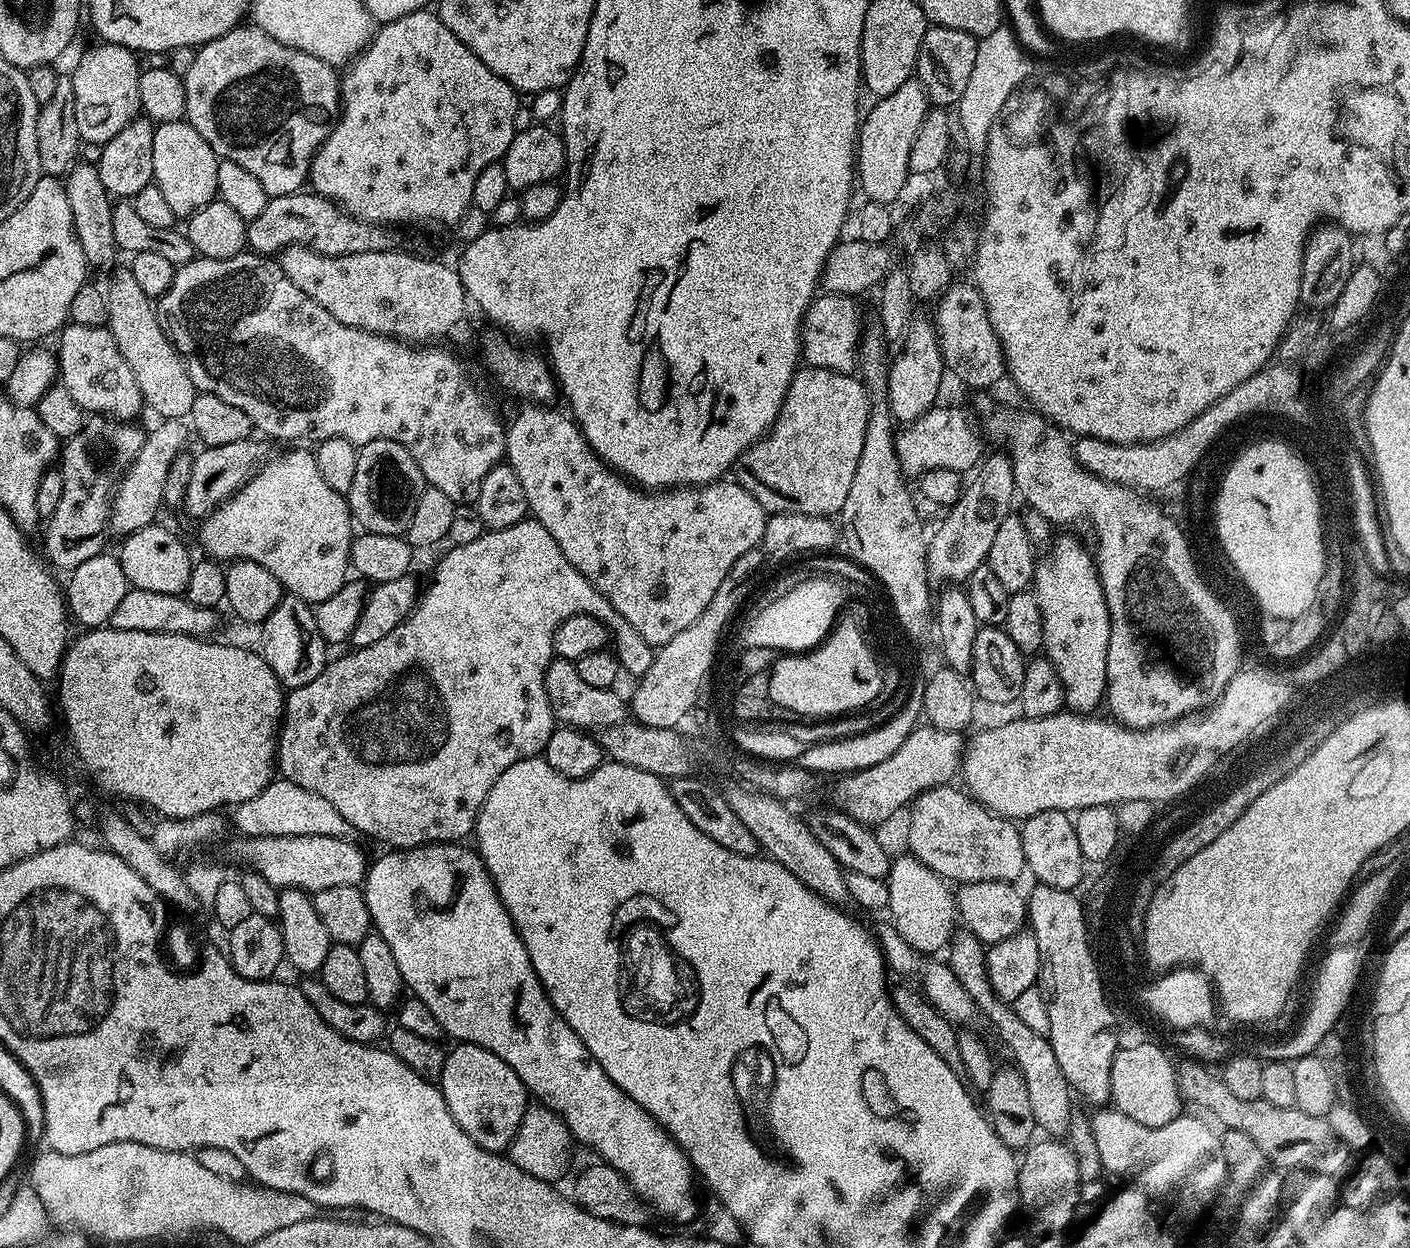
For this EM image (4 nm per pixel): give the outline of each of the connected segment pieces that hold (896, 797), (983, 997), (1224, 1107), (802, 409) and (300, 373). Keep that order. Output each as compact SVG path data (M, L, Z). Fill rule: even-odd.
M917 726L890 758L885 758L868 769L841 775L835 781L835 807L841 812L847 812L850 818L860 824L884 824L899 808L907 809L926 790L947 785L951 781L948 779L959 773L965 747L965 737L959 732Z
M964 928L957 931L947 945L946 962L950 970L954 970L954 978L962 982L962 986L975 1002L979 1015L985 1016L992 1023L1005 1046L1012 1051L1012 1056L1016 1059L1013 1060L1015 1067L1020 1069L1022 1078L1026 1082L1026 1090L1030 1094L1030 1107L1037 1129L1048 1138L1067 1137L1074 1117L1074 1110L1072 1110L1074 1093L1062 1074L1062 1066L1058 1066L1058 1058L1054 1058L1054 1050L1050 1046L1048 1037L1036 1034L1030 1026L1022 1022L1011 1003L1000 1000L998 994L994 994L984 965L985 951L986 946L982 941L973 932Z
M1191 1058L1182 1060L1176 1064L1176 1081L1181 1097L1187 1103L1189 1100L1192 1104L1206 1108L1217 1125L1224 1124L1223 1127L1227 1130L1242 1130L1242 1134L1254 1138L1254 1142L1258 1142L1258 1150L1266 1154L1275 1168L1301 1168L1301 1173L1304 1174L1317 1172L1333 1178L1347 1174L1353 1153L1346 1142L1342 1142L1342 1138L1338 1138L1338 1134L1330 1130L1325 1117L1306 1114L1306 1110L1295 1107L1270 1106L1270 1102L1262 1098L1254 1102L1242 1102L1242 1098L1226 1090L1223 1079L1217 1073L1215 1076L1211 1067Z
M801 367L792 376L772 431L756 444L751 444L736 460L736 483L758 498L765 513L835 517L846 502L846 494L850 494L850 482L854 482L854 470L858 470L858 458L862 458L862 442L866 438L871 405L863 380L855 375L825 368Z
M251 250L239 252L234 258L225 260L205 260L197 258L177 267L174 282L166 294L162 294L154 304L156 317L160 320L162 330L167 332L176 351L184 358L184 365L188 367L190 378L194 382L197 393L209 392L222 402L230 402L230 406L238 406L246 418L250 418L253 429L257 433L265 432L276 440L292 440L301 436L304 440L319 442L326 438L346 438L351 444L369 444L375 440L389 440L398 442L418 462L425 481L431 487L442 490L442 494L453 498L460 498L463 492L471 493L479 485L480 479L495 464L505 459L506 427L505 421L484 401L484 396L472 385L464 364L452 351L444 346L413 346L405 344L403 340L394 340L390 336L379 336L366 330L358 330L354 326L346 326L334 318L334 314L322 310L314 298L302 294L290 278L284 276L279 263L275 259L259 255ZM296 383L305 384L301 390Z

